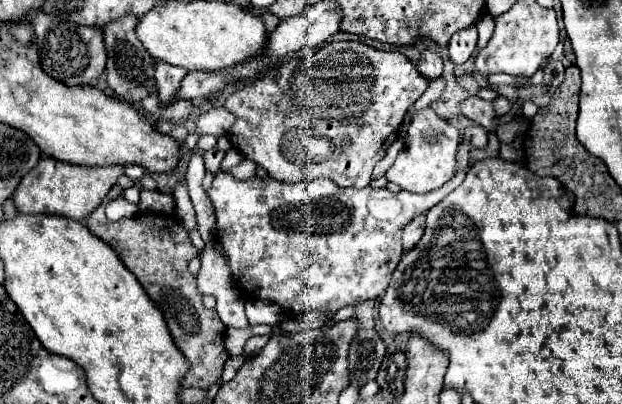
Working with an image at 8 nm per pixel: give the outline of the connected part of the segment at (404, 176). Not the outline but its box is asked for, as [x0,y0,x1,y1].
[385,108,461,192]

